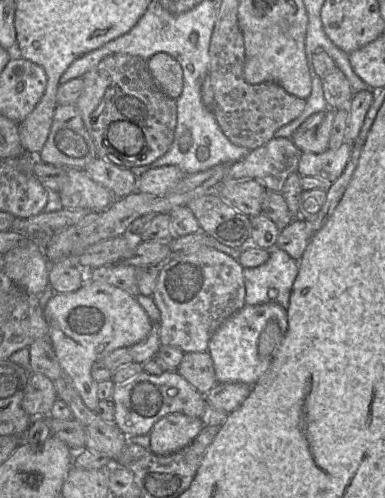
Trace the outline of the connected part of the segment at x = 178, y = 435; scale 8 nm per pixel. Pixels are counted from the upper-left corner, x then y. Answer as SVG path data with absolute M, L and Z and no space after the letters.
M180 413L166 415L149 433L150 451L156 455L177 453L192 443L203 427L201 418Z

